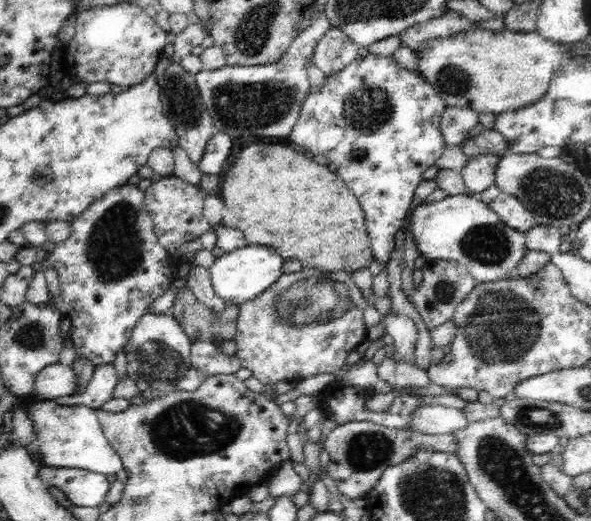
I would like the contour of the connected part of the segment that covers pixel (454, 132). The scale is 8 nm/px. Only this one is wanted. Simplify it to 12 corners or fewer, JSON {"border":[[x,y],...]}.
{"border":[[447,107],[440,130],[446,145],[460,145],[479,113]]}

